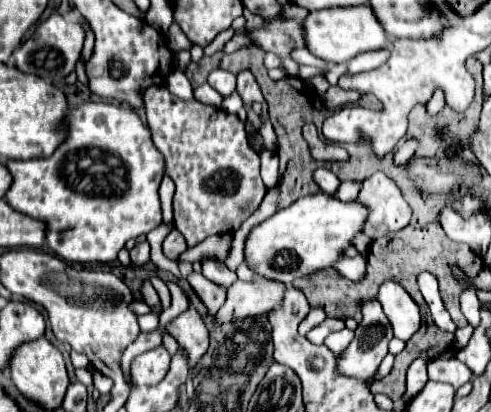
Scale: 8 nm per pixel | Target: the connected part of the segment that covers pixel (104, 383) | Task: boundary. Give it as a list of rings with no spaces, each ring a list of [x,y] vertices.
[[[94,370],[94,386],[98,388],[100,396],[108,396],[110,390],[112,390],[112,380],[108,376],[104,376],[104,374],[100,374],[100,372]]]

